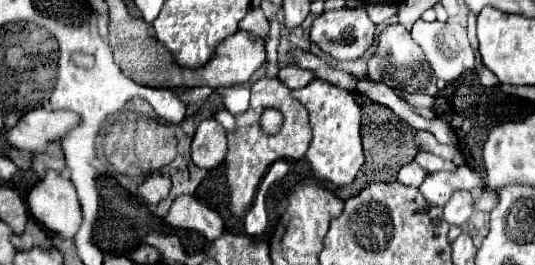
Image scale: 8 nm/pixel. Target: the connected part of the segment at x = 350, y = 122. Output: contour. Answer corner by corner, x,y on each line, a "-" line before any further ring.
315,78
305,88
291,90
293,98
297,98
309,112
311,128
313,128
313,140
309,144
309,150
305,154
305,160
309,162
313,174
321,180
327,180
335,186
351,184
363,164
363,150
361,150
361,112
355,102
353,92
337,88
335,84

